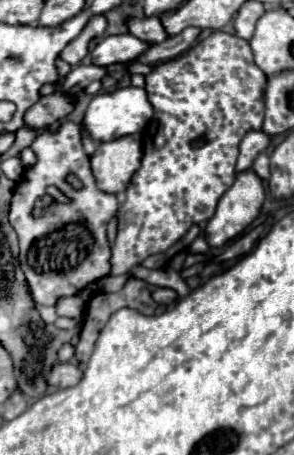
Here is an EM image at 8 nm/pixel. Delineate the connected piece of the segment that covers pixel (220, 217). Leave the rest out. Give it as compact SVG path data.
M244 171L236 175L234 185L226 191L226 195L220 199L216 213L212 215L212 219L206 225L206 241L210 247L222 247L224 243L228 243L230 239L234 239L236 235L240 235L261 211L261 207L266 199L266 190L262 187L262 179L258 179L258 175L254 175L254 171Z

